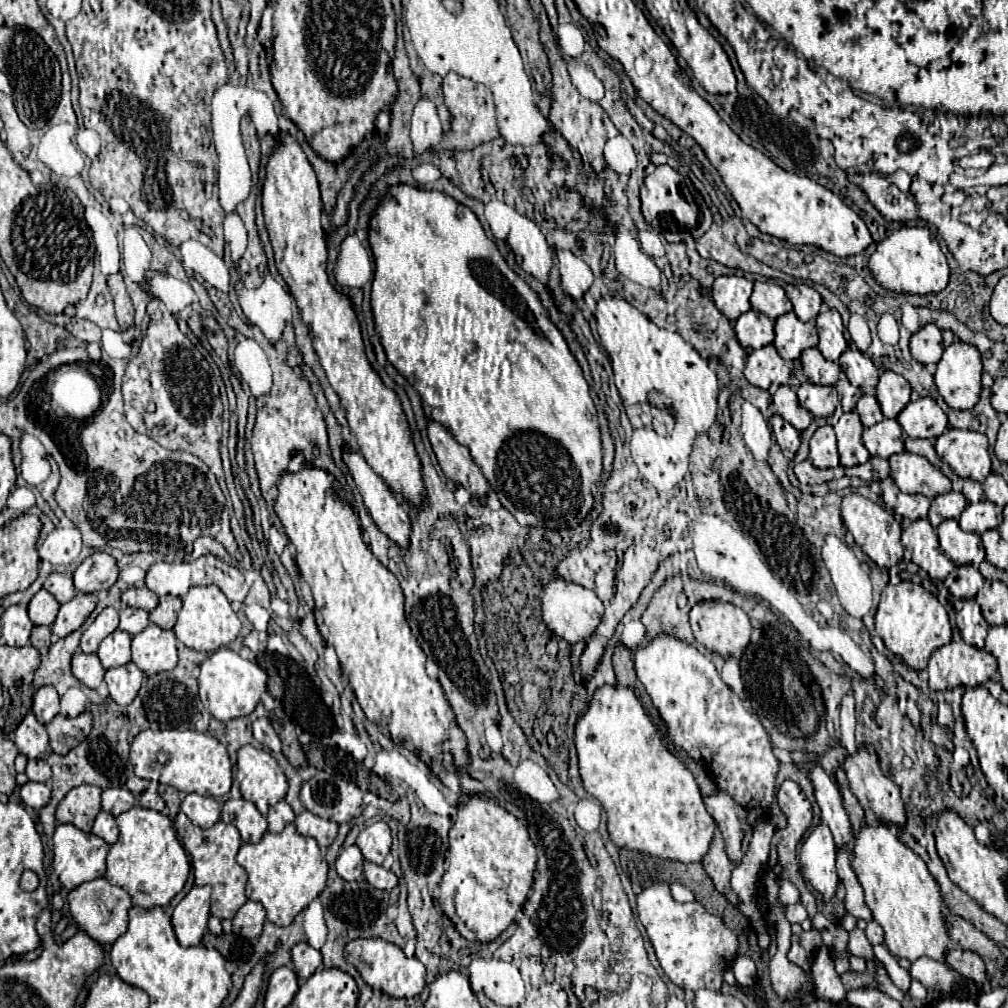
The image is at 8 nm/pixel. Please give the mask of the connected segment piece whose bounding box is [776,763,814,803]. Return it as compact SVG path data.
M781 763L779 766L779 771L776 776L776 784L780 786L784 779L792 779L800 785L800 789L810 797L810 801L814 803L814 789L812 789L812 783L810 779L796 767L796 764L792 763Z

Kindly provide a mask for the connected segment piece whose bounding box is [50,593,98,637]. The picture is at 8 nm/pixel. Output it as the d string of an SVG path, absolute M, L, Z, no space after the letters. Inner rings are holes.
M78 593L72 601L60 605L58 617L50 625L54 637L66 637L72 631L76 631L88 619L88 615L94 611L96 603L98 603L96 595L92 595L92 593Z

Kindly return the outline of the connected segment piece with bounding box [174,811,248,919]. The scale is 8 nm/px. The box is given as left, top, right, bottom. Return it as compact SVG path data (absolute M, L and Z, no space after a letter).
M180 811L174 819L174 827L178 837L182 839L184 849L188 851L190 859L192 859L192 867L194 867L194 877L196 877L196 885L210 885L212 887L212 907L210 907L210 915L218 917L218 919L232 919L236 915L236 911L248 901L244 887L246 887L246 871L236 863L236 853L242 845L240 833L234 825L218 821L208 829L196 827L192 825L192 821Z

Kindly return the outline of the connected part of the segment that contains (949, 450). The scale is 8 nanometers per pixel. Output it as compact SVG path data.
M946 429L934 443L938 457L962 479L984 481L990 475L988 441L982 433Z

